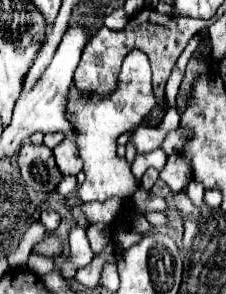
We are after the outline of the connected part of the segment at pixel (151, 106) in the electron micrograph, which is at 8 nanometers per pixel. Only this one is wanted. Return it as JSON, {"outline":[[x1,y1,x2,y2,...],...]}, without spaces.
{"outline":[[129,52,129,56,123,60,117,88,109,96,85,96,75,86,71,86,67,94,67,118,73,124,73,130,77,132,75,144,83,160,85,182,77,190,83,202,105,202,111,196,131,198,131,194,139,188,127,160,117,156,117,138,125,132,135,132,139,126,157,128,161,120,157,124,149,122,149,116,157,106,159,102,151,90,149,58,143,52]]}

